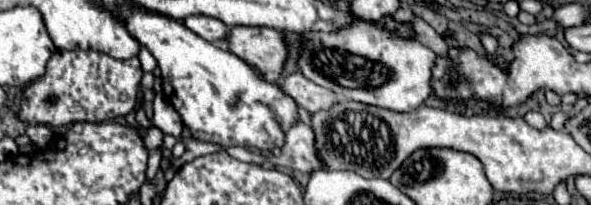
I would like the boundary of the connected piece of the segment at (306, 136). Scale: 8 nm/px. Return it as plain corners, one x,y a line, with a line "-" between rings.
296,121
288,131
286,131
286,141
280,149
280,157
274,159
276,165
292,169
292,171
302,171
302,173
312,173
322,169
322,163
316,157
314,149
314,133
312,127

